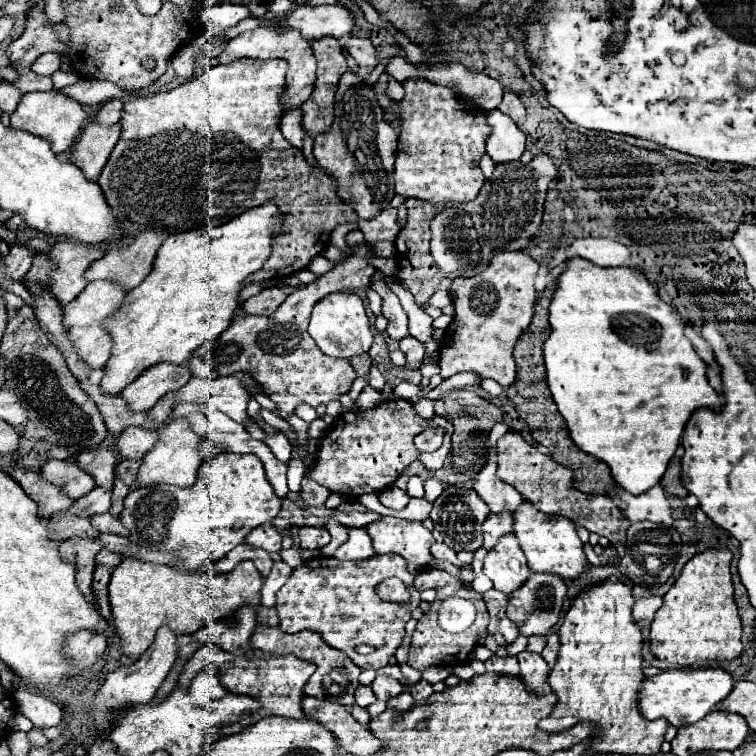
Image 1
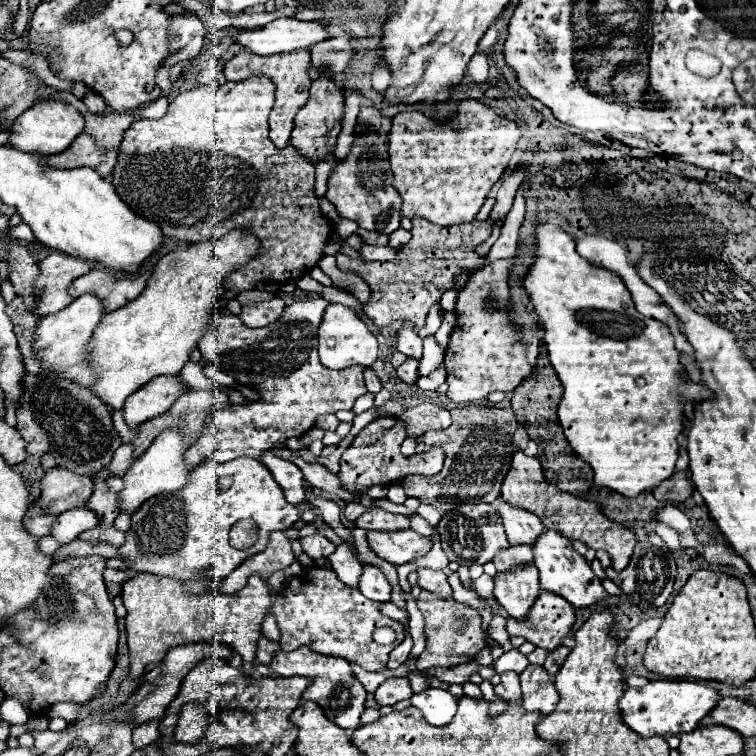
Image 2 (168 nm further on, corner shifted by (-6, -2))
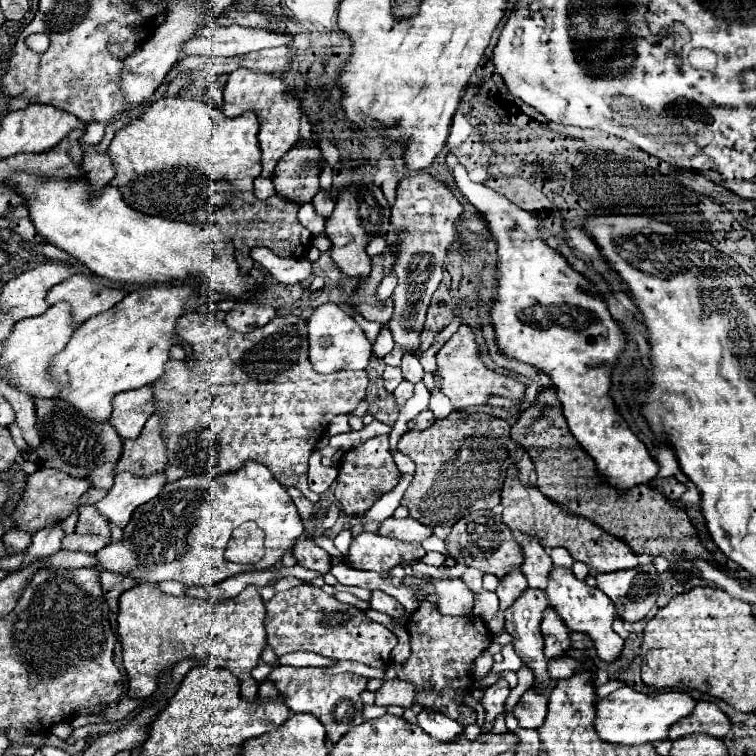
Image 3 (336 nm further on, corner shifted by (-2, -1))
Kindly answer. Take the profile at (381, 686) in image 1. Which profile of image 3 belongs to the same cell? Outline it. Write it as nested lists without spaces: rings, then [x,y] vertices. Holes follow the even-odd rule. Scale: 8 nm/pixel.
[[[392,679],[384,681],[382,687],[376,691],[376,705],[398,705],[398,707],[412,707],[414,705],[414,685],[408,681]]]

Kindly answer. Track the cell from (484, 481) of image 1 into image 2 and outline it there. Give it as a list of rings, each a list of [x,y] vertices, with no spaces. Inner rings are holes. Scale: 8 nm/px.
[[[498,500],[498,512],[506,528],[506,536],[510,544],[534,544],[536,536],[544,532],[544,524],[532,512],[524,512],[524,508],[512,508],[506,500]]]

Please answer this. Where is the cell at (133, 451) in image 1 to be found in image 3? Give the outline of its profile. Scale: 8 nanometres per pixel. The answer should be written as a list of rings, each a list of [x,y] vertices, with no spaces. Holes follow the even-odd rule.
[[[104,463],[100,467],[96,467],[90,475],[88,481],[92,483],[92,487],[98,489],[110,489],[114,483],[114,463]]]

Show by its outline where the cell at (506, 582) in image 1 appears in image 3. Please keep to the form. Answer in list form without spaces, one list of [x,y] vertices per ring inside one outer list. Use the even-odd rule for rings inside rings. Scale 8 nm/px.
[[[528,589],[522,593],[520,599],[516,599],[512,607],[508,607],[508,611],[504,611],[506,631],[512,635],[514,651],[524,661],[524,665],[530,667],[530,671],[534,673],[534,691],[540,691],[540,693],[550,693],[554,689],[554,679],[548,675],[548,659],[544,655],[544,639],[540,633],[540,619],[546,607],[548,607],[548,599],[544,591]]]

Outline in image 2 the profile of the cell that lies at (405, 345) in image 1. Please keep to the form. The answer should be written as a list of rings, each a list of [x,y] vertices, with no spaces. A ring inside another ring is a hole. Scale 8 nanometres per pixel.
[[[406,358],[406,362],[396,370],[398,378],[408,382],[408,384],[414,384],[418,380],[418,360],[416,358]]]

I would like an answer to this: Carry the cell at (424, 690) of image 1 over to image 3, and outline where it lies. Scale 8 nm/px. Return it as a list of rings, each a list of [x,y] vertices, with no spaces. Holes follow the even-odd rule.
[[[422,709],[418,715],[418,725],[438,741],[452,741],[452,739],[456,739],[456,735],[464,733],[464,727],[458,721],[442,715],[434,709]]]

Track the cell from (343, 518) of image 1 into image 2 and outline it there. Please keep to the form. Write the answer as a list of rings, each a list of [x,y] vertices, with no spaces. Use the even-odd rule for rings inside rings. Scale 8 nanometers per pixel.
[[[368,510],[364,512],[354,526],[362,528],[362,530],[402,530],[410,526],[410,520],[402,514],[390,514],[384,510]]]

